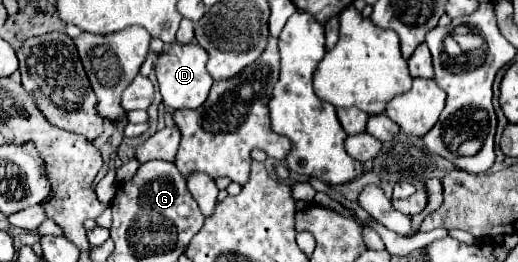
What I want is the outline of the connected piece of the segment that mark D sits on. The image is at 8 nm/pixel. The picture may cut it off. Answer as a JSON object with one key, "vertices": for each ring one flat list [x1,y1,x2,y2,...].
{"vertices":[[197,43,169,45,155,61,155,73,157,73,157,83,163,95,163,103,171,109,185,109,185,107,197,109,199,105,203,105,213,85,213,79,209,77,205,65,207,65,207,53]]}

